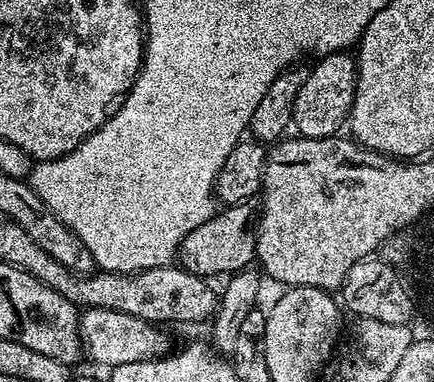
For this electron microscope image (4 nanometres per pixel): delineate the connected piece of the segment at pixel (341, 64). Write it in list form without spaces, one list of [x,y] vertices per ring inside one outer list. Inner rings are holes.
[[[337,51],[334,55],[324,55],[318,64],[307,70],[304,85],[296,93],[296,105],[292,127],[304,139],[329,139],[343,130],[354,100],[354,80],[356,78],[356,59],[346,51]]]

